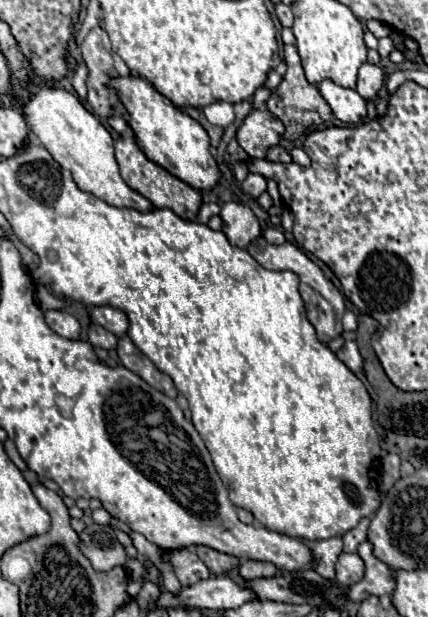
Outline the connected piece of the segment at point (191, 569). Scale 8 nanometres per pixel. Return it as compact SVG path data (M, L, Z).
M181 548L181 550L173 550L169 554L169 560L171 560L171 566L181 582L181 586L191 586L199 580L205 580L211 576L211 572L207 570L207 566L199 560L199 556L187 548Z

